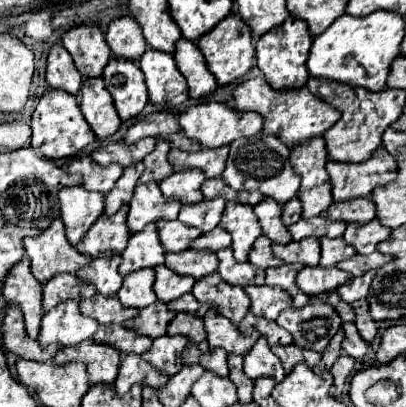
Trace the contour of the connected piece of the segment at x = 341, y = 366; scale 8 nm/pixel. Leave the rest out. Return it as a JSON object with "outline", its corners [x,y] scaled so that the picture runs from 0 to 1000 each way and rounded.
{"outline":[[[842,872],[842,877],[833,877],[833,887],[818,897],[813,916],[818,916],[818,926],[823,926],[823,956],[828,956],[828,961],[842,961],[842,956],[852,951],[852,936],[857,936],[857,926],[862,926],[867,912],[872,912],[872,892],[877,892],[877,887],[867,887],[862,877]]]}

